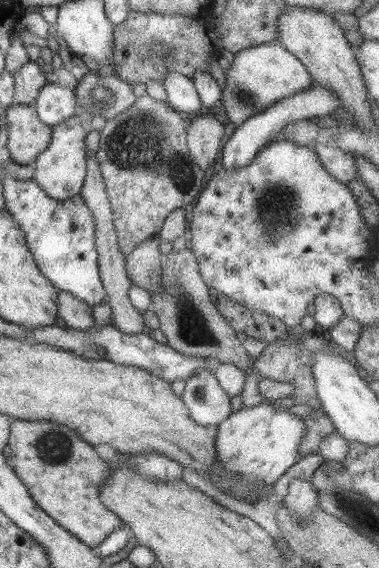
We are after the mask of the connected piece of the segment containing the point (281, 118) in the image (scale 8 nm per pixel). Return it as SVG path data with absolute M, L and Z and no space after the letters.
M312 82L312 85L303 92L294 96L282 98L274 105L266 108L258 115L244 120L238 127L234 128L232 134L224 143L221 158L221 169L223 173L232 173L234 169L244 167L252 161L252 158L260 151L260 148L272 142L272 138L289 127L298 119L311 119L324 115L338 116L340 105L336 96L328 89Z

